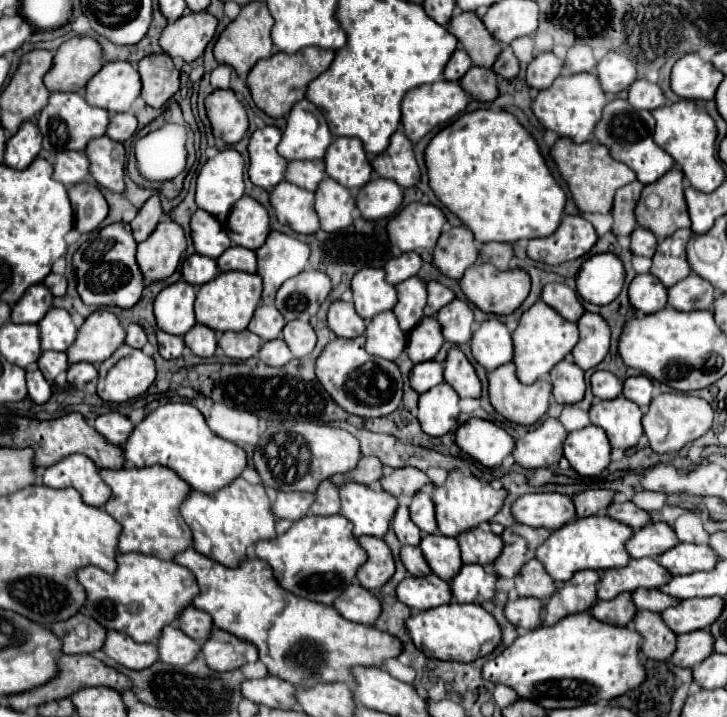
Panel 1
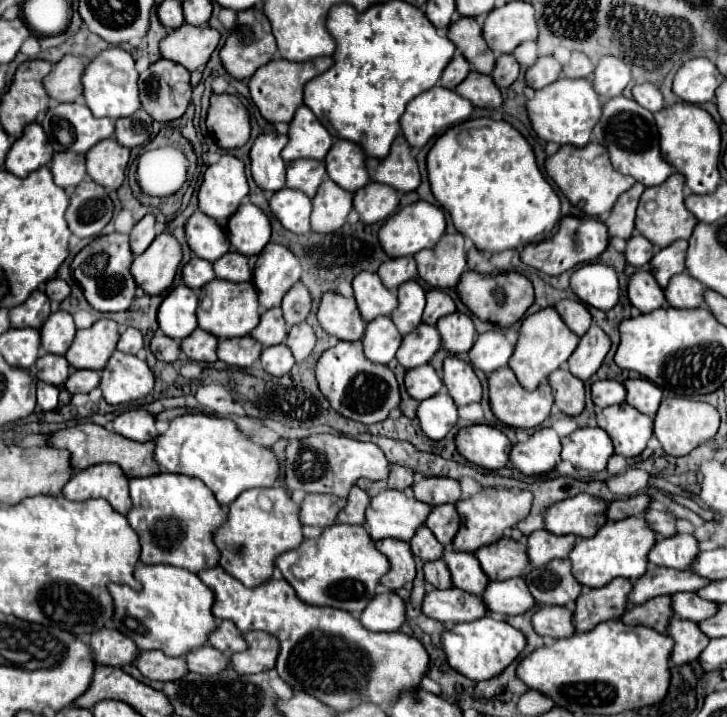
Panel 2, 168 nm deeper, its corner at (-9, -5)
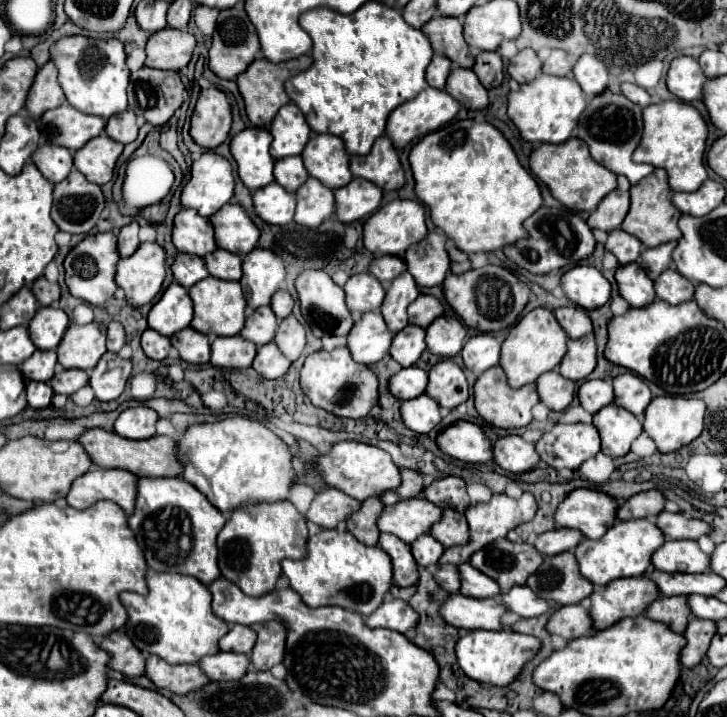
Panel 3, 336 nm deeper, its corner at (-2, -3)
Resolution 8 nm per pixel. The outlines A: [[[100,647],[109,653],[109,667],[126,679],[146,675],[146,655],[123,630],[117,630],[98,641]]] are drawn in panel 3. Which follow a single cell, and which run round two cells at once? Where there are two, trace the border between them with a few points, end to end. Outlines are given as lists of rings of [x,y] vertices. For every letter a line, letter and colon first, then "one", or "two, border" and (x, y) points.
A: one

